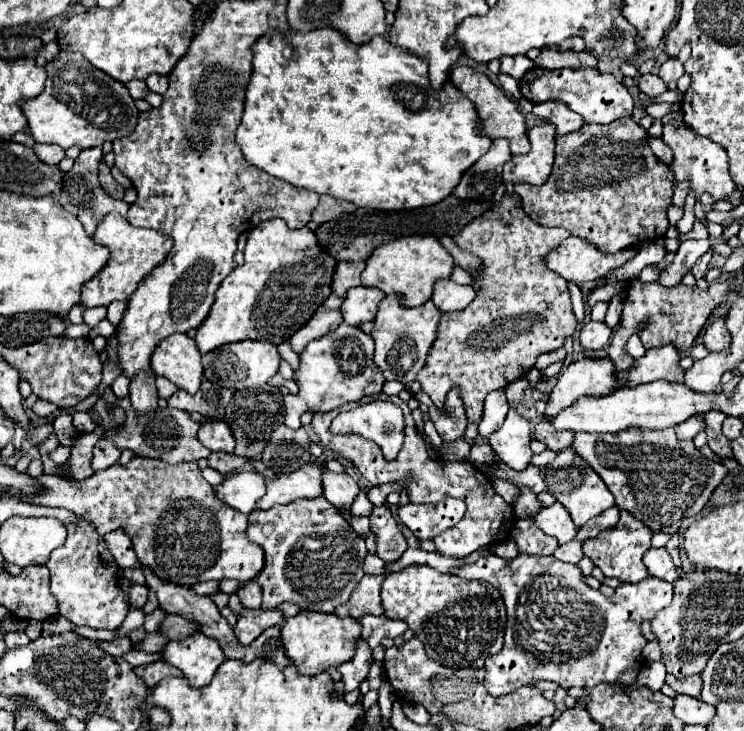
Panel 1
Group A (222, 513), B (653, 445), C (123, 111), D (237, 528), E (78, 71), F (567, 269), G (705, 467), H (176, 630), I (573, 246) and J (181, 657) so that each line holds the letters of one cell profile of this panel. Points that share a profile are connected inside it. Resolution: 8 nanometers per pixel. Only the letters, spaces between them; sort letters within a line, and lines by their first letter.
A D
B G
C E
F I
H
J

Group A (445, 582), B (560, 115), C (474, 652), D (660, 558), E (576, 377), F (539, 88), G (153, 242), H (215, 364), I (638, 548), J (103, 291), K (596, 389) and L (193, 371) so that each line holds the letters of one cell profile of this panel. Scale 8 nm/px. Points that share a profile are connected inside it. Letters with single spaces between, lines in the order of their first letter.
A C
B
D
E K
F
G J
H
I
L

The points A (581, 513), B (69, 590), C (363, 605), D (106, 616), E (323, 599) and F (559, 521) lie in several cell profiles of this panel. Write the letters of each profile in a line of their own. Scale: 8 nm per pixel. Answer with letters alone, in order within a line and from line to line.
A
B D
C
E
F

